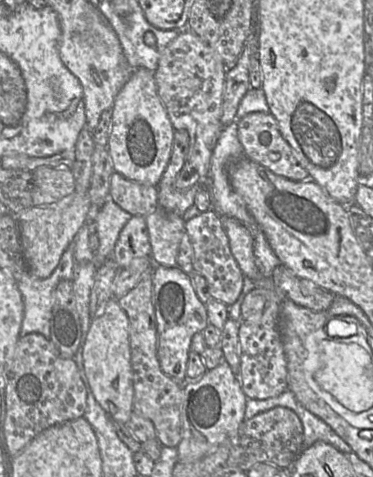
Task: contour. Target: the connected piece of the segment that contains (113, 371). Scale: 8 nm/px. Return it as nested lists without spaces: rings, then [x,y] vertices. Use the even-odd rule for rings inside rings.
[[[116,299],[109,300],[102,314],[92,318],[82,345],[82,358],[88,386],[95,400],[113,421],[125,425],[133,413],[133,370],[129,319]]]

